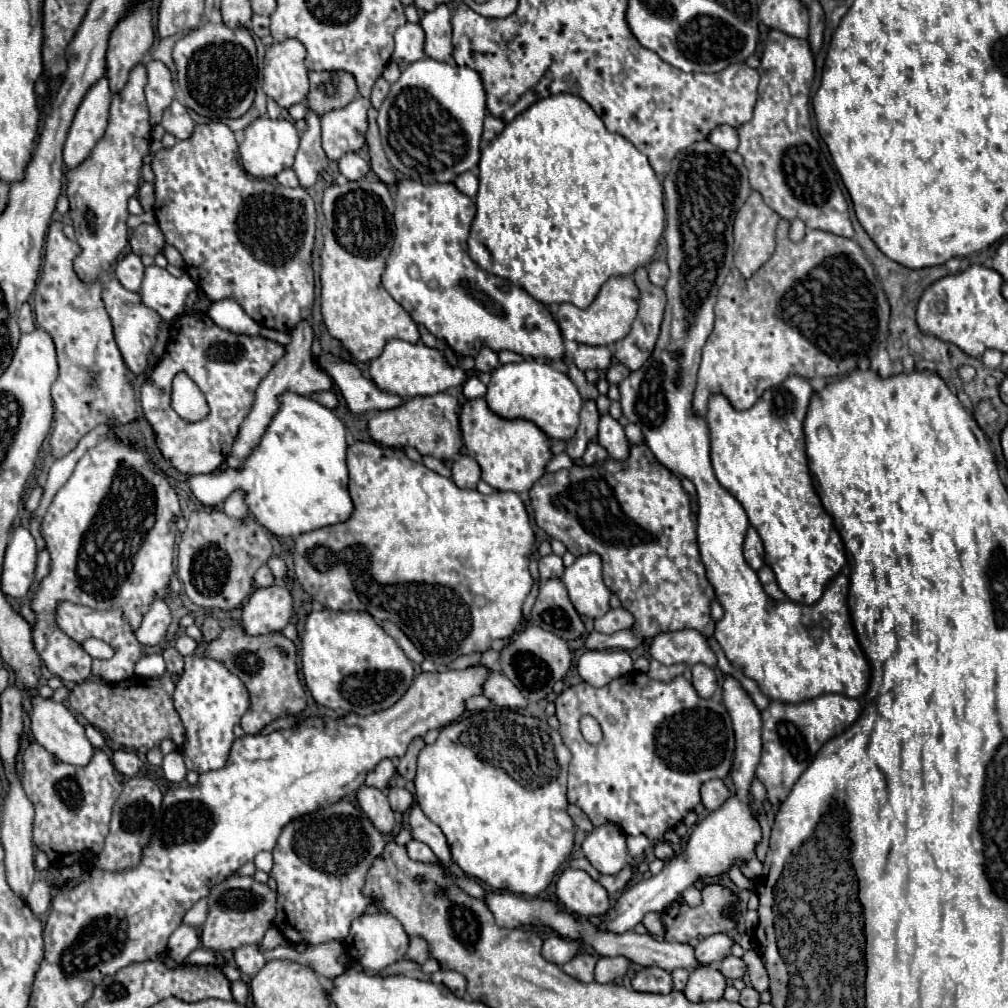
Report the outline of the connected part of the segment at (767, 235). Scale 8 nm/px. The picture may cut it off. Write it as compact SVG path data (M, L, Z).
M751 191L751 195L745 201L745 205L739 209L739 213L735 217L733 253L735 253L735 267L741 271L743 277L751 277L773 255L777 223L779 223L779 215L769 205L765 205L761 193Z

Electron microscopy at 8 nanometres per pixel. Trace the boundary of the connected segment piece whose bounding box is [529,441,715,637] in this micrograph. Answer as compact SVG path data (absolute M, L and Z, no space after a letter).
M641 441L639 445L629 445L629 457L623 459L623 461L615 461L611 457L607 457L605 461L597 463L597 465L573 465L569 469L561 469L561 471L555 471L555 473L545 473L529 491L531 495L531 507L535 511L535 523L553 539L559 539L567 551L571 551L575 557L583 555L583 553L597 553L601 559L603 559L603 567L605 567L605 585L611 589L611 593L615 593L619 599L621 599L621 605L625 609L629 609L635 617L635 625L633 625L633 631L641 637L655 637L659 633L667 633L667 631L681 631L681 629L695 629L699 633L703 633L705 637L709 637L713 631L715 631L715 621L711 619L711 613L709 613L709 605L711 601L715 599L715 593L713 593L713 587L711 583L707 581L705 577L705 567L701 563L701 557L699 557L699 549L697 549L697 519L695 515L691 513L691 507L689 507L689 495L685 493L685 489L681 487L679 483L679 477L673 475L667 467L663 467L655 455L651 453L651 449L645 445L645 441Z

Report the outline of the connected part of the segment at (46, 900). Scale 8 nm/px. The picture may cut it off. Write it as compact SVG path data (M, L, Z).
M41 879L32 885L26 903L33 913L43 915L49 909L49 905L51 905L51 883L53 883L51 879Z

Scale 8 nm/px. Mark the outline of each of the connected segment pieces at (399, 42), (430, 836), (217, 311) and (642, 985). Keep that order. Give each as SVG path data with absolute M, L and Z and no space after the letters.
M405 23L395 31L395 51L391 61L399 65L399 69L405 69L413 61L419 61L425 57L423 51L425 45L425 31L419 23Z
M413 805L411 811L409 811L409 825L411 825L411 833L413 833L413 839L417 841L423 841L427 843L433 853L445 863L445 865L451 865L451 849L449 849L449 843L443 835L443 831L425 817L425 813L419 809L419 805Z
M217 301L209 309L209 317L221 327L229 329L231 333L249 333L259 335L259 325L235 303L235 301Z
M645 967L641 969L633 981L631 981L635 991L643 991L643 993L661 993L667 995L673 991L673 981L671 975L665 969L659 967Z

